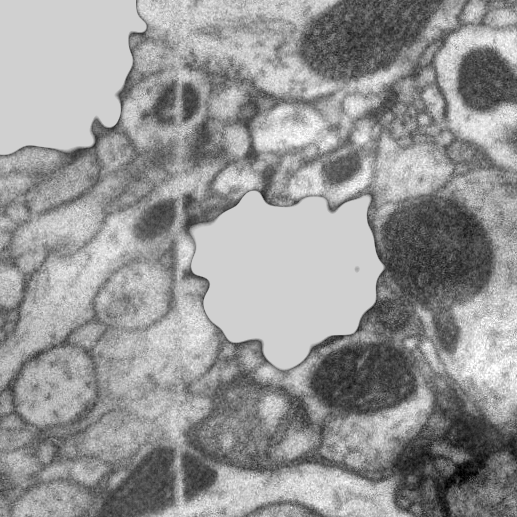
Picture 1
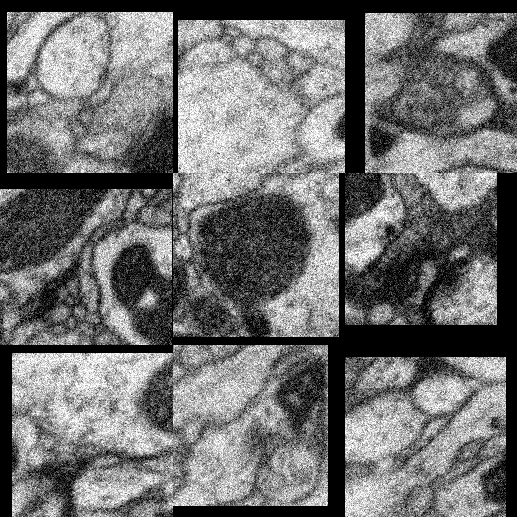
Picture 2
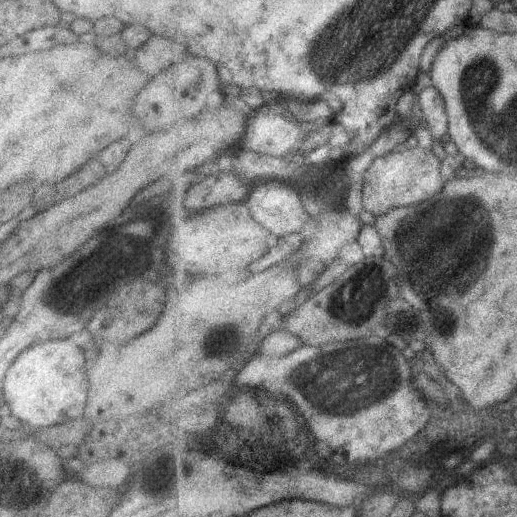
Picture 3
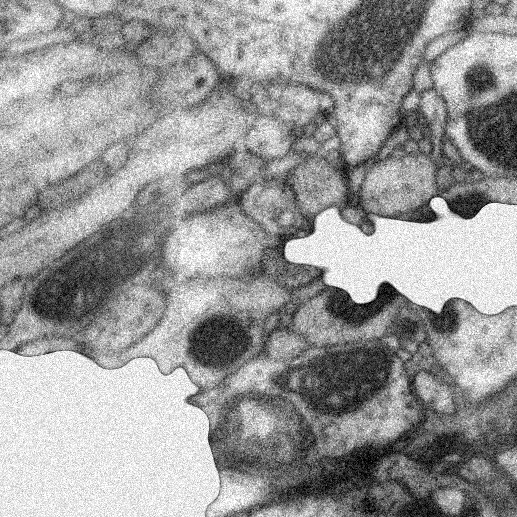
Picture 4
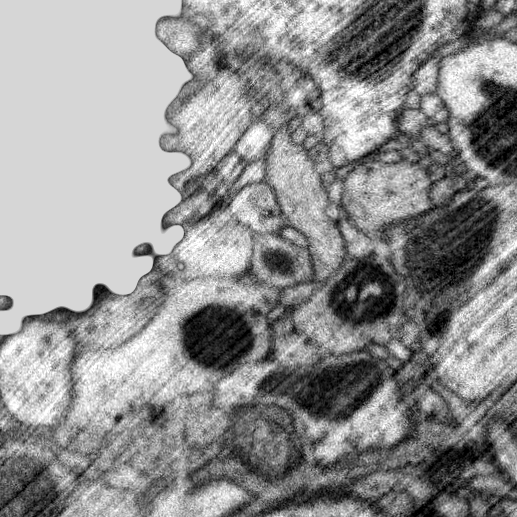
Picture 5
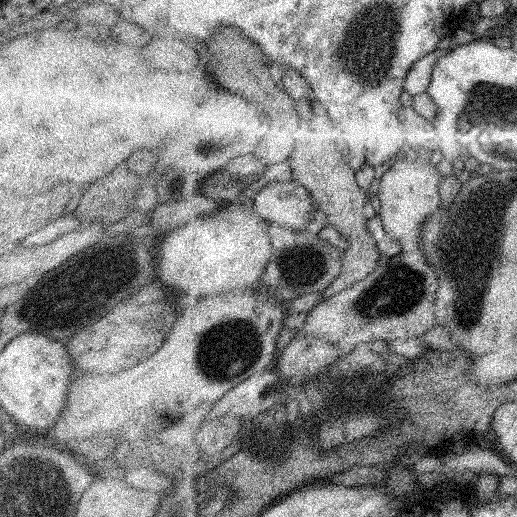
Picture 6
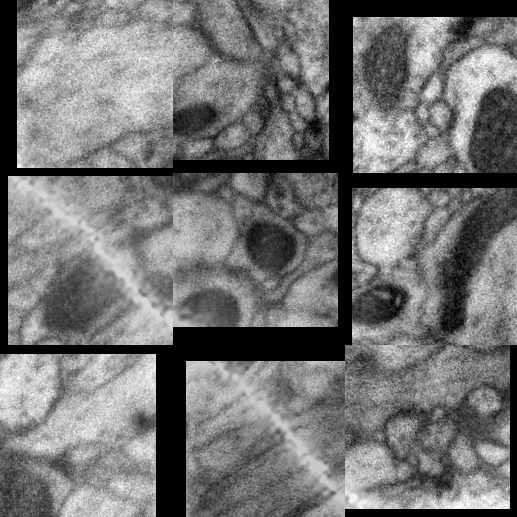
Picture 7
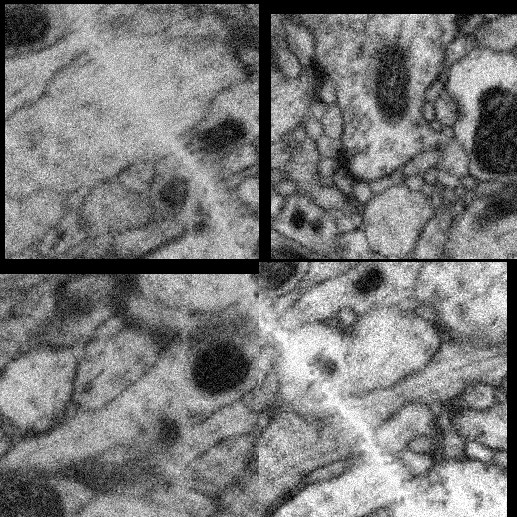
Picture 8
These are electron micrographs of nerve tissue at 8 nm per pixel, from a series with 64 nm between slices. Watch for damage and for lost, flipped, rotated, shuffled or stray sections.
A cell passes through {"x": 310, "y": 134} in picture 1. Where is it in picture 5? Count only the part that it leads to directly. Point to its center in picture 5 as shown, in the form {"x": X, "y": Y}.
{"x": 258, "y": 140}

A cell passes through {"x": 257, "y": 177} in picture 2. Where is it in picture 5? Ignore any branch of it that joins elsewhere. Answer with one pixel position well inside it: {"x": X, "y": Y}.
{"x": 381, "y": 193}

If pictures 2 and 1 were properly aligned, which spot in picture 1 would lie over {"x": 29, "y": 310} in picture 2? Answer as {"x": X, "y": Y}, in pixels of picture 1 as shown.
{"x": 371, "y": 125}

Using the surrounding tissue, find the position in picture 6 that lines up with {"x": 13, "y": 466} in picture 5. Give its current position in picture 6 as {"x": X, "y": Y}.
{"x": 24, "y": 468}

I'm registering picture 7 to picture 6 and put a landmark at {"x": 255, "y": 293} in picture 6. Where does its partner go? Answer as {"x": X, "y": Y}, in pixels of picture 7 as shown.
{"x": 233, "y": 265}

